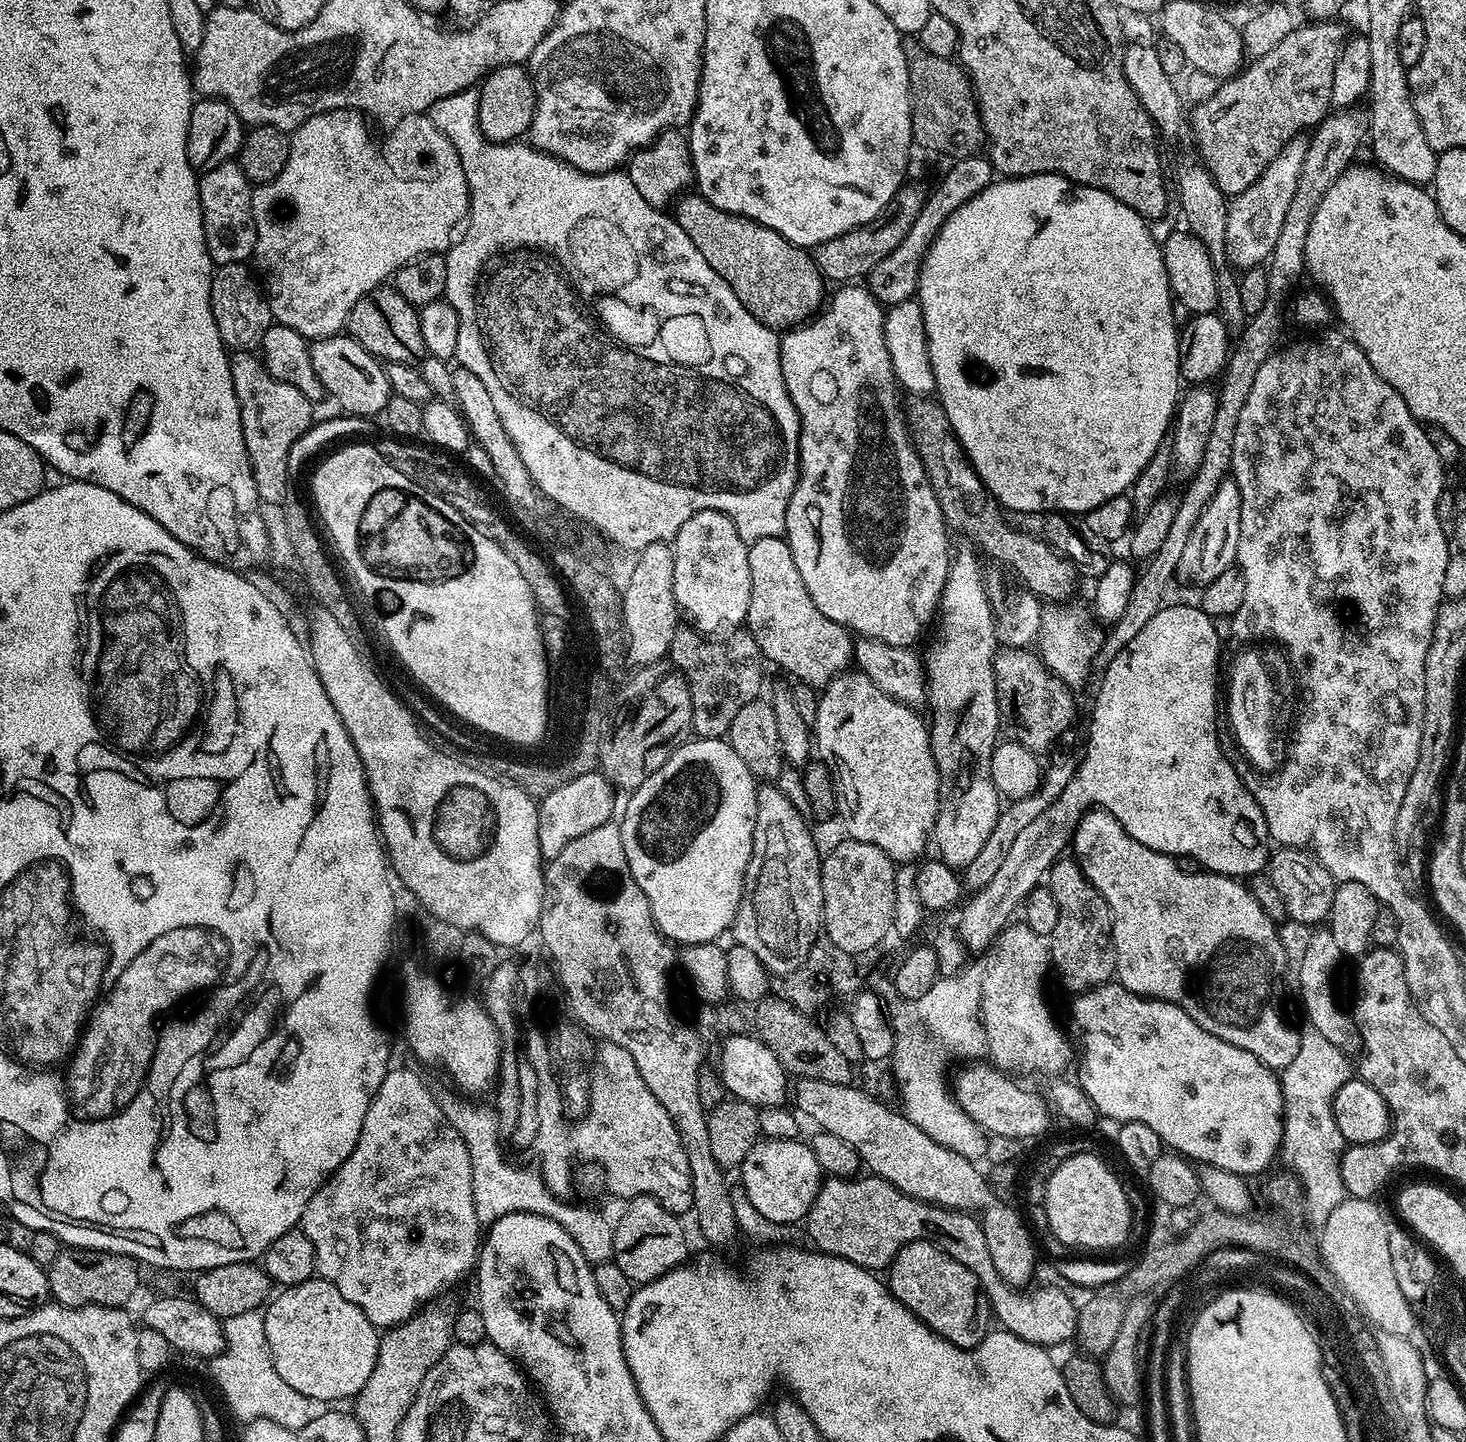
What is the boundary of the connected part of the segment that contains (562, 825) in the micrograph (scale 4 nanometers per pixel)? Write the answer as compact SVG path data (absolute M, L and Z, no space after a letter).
M573 775L548 796L543 797L538 807L540 854L548 862L551 862L570 842L574 842L574 838L582 838L582 834L590 834L590 830L598 830L598 826L613 819L609 813L611 792L598 776Z

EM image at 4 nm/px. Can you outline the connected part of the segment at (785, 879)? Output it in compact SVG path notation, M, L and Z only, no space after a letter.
M764 782L756 789L756 825L752 835L752 859L746 873L746 899L740 905L730 929L735 943L746 946L757 955L758 962L768 968L773 977L783 978L809 963L812 943L822 932L824 899L820 866L822 852L816 849L816 840L808 829L809 821L791 805L789 798L775 783Z

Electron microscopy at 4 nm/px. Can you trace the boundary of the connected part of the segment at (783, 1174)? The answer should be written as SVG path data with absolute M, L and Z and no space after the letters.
M761 1139L750 1154L746 1154L738 1175L750 1202L754 1202L754 1210L758 1210L762 1218L781 1226L792 1224L795 1220L803 1221L807 1217L822 1183L818 1158L814 1158L814 1150L803 1139Z

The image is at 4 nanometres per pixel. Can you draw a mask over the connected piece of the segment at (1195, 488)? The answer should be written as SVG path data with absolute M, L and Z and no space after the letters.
M1349 106L1343 110L1329 111L1328 115L1316 125L1314 131L1311 133L1308 140L1308 149L1306 150L1306 158L1302 162L1302 174L1298 178L1298 190L1294 190L1294 198L1290 198L1290 207L1286 210L1286 218L1282 221L1282 234L1278 234L1278 242L1274 242L1274 250L1272 255L1266 261L1266 269L1268 268L1268 292L1269 296L1265 298L1264 305L1257 310L1256 313L1251 313L1250 319L1244 325L1244 331L1239 333L1237 342L1231 349L1228 357L1228 362L1224 366L1222 377L1219 379L1218 391L1216 392L1217 409L1214 412L1214 422L1211 423L1210 434L1207 435L1206 450L1202 456L1202 462L1198 464L1196 472L1194 472L1190 479L1188 486L1184 490L1184 494L1180 494L1178 503L1176 505L1176 513L1174 514L1174 522L1170 525L1170 530L1166 534L1166 539L1162 542L1162 546L1156 551L1155 556L1143 565L1144 569L1139 569L1135 583L1132 584L1130 590L1130 602L1126 602L1126 610L1122 614L1122 618L1111 621L1110 627L1104 632L1104 641L1098 650L1098 654L1094 654L1094 662L1092 663L1092 676L1099 678L1103 676L1105 670L1110 666L1110 662L1114 662L1116 656L1121 655L1129 646L1130 642L1134 642L1134 638L1138 636L1138 630L1142 630L1142 626L1146 626L1146 622L1150 622L1150 618L1154 618L1154 614L1165 603L1164 600L1164 584L1168 584L1173 576L1177 573L1180 567L1180 559L1182 558L1182 550L1186 546L1186 541L1190 539L1190 530L1194 530L1194 522L1198 522L1198 518L1202 516L1202 510L1210 504L1210 498L1214 496L1214 490L1218 490L1218 486L1226 479L1229 479L1232 471L1232 455L1234 454L1234 430L1238 430L1238 418L1242 415L1242 406L1246 406L1246 398L1250 398L1250 389L1254 387L1254 378L1258 375L1258 366L1262 366L1262 362L1266 362L1266 358L1272 355L1274 349L1277 347L1278 341L1276 339L1280 336L1280 326L1284 322L1284 295L1291 290L1296 284L1296 279L1301 275L1305 275L1306 269L1304 266L1304 247L1306 246L1306 234L1310 230L1310 222L1314 218L1314 210L1318 206L1318 202L1330 190L1330 186L1334 181L1343 174L1343 172L1353 167L1356 156L1356 151L1360 148L1360 143L1365 143L1366 137L1370 132L1370 116L1367 111L1364 112L1360 106Z

